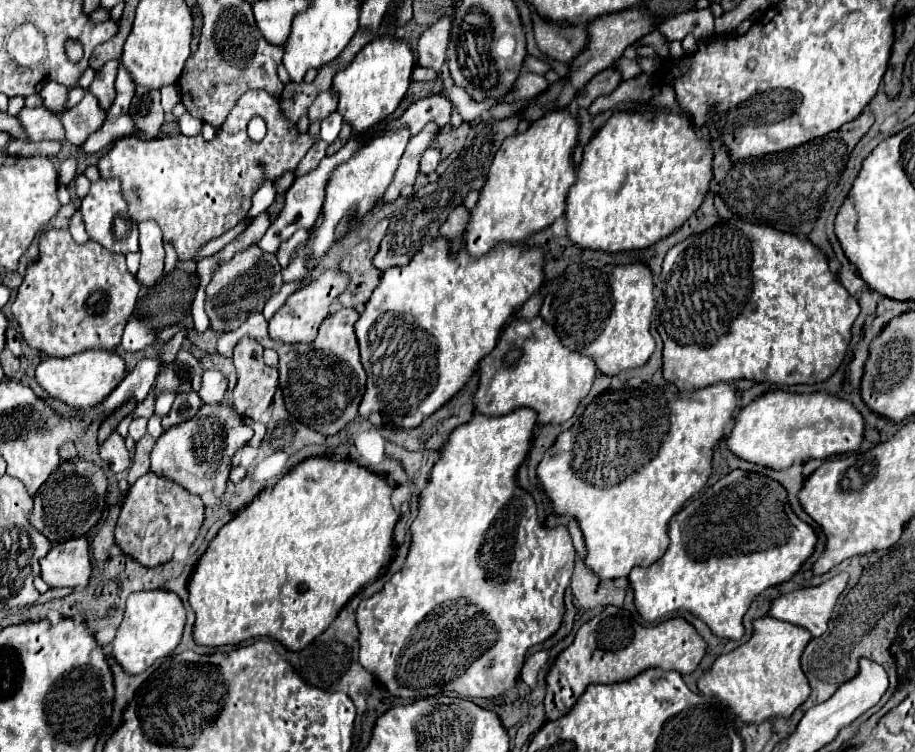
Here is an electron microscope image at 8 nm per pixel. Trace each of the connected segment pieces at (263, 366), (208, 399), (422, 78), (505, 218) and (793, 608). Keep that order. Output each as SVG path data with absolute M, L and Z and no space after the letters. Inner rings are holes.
M244 336L236 348L234 348L234 366L238 370L238 384L232 392L232 406L234 410L242 416L242 418L252 418L252 420L258 420L260 414L270 406L272 398L274 398L274 392L278 388L278 372L276 368L268 366L264 360L262 360L262 346L250 338L250 336Z
M208 368L202 372L202 386L198 390L198 396L206 404L220 404L226 394L226 388L228 388L228 378L220 370Z
M416 66L414 72L412 72L412 80L416 82L428 82L428 80L436 80L436 72L432 68L422 68L422 66Z
M554 110L544 118L536 120L524 134L514 134L506 138L494 156L488 172L488 180L480 190L480 200L470 210L470 220L466 224L466 250L470 256L480 258L490 252L496 244L518 244L528 236L548 228L554 220L564 214L566 196L570 186L576 182L572 152L578 144L578 122L566 110Z
M834 574L830 580L818 586L782 594L772 600L768 614L772 618L802 626L812 636L822 636L826 632L826 622L832 616L832 608L838 600L838 594L842 594L846 582L846 574Z

